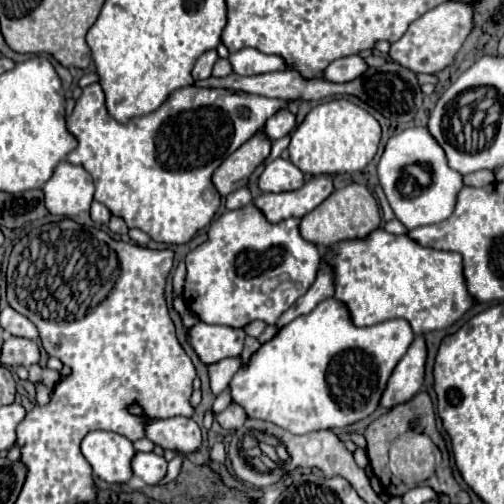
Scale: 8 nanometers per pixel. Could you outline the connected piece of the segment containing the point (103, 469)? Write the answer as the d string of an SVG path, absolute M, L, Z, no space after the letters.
M91 431L81 441L81 453L89 461L93 475L107 483L127 483L131 473L131 459L135 455L133 443L113 431Z

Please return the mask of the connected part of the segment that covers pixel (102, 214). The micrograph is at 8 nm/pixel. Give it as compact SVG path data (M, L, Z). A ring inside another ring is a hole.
M93 201L93 203L91 203L91 219L93 219L95 223L107 223L107 221L111 219L111 211L109 211L103 203Z

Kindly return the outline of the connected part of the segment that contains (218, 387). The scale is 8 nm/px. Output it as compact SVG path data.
M225 357L225 359L217 361L217 363L207 365L213 395L219 395L221 391L227 389L231 377L237 373L239 367L241 367L241 357Z

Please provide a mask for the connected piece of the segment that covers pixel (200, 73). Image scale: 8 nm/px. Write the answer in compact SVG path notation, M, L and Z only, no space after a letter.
M211 49L211 51L205 51L197 63L195 63L195 69L193 69L193 79L195 81L203 81L203 79L209 79L211 77L211 69L215 65L215 61L219 59L217 55L217 49Z

